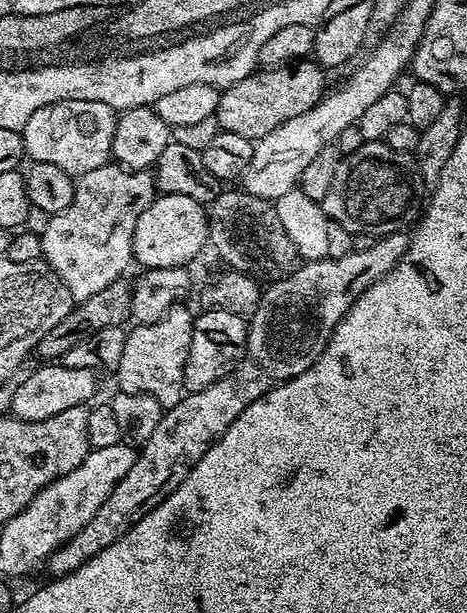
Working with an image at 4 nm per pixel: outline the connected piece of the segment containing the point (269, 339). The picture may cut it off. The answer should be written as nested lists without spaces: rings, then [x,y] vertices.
[[[404,232],[386,234],[377,237],[376,243],[369,249],[362,251],[353,249],[346,256],[305,261],[290,276],[271,283],[261,293],[260,307],[250,315],[248,344],[238,365],[226,376],[222,376],[222,380],[214,380],[214,384],[206,388],[185,393],[182,401],[167,407],[161,413],[158,428],[154,428],[150,440],[146,440],[144,445],[139,447],[134,460],[134,468],[130,468],[130,472],[126,472],[126,476],[118,480],[114,492],[110,492],[110,496],[106,496],[106,500],[102,503],[102,508],[98,508],[98,512],[90,516],[86,528],[82,528],[78,536],[62,544],[62,548],[58,548],[50,555],[46,563],[49,575],[52,578],[66,576],[82,568],[86,560],[98,556],[102,548],[110,548],[114,540],[118,540],[127,530],[134,528],[134,524],[138,524],[142,516],[154,512],[154,508],[158,508],[158,504],[162,504],[162,500],[166,500],[166,496],[170,496],[170,492],[174,492],[174,488],[178,488],[178,484],[186,480],[190,468],[194,468],[194,464],[202,460],[202,456],[208,449],[224,435],[226,428],[230,428],[230,424],[234,424],[234,420],[238,420],[238,416],[242,416],[242,412],[246,412],[246,408],[250,408],[254,400],[258,400],[266,392],[270,392],[276,386],[281,386],[283,382],[289,382],[294,376],[306,372],[306,368],[313,366],[318,356],[322,356],[334,328],[344,319],[344,313],[354,305],[362,292],[366,292],[366,288],[370,288],[382,276],[386,276],[386,272],[390,272],[399,264],[409,241],[409,235]]]

